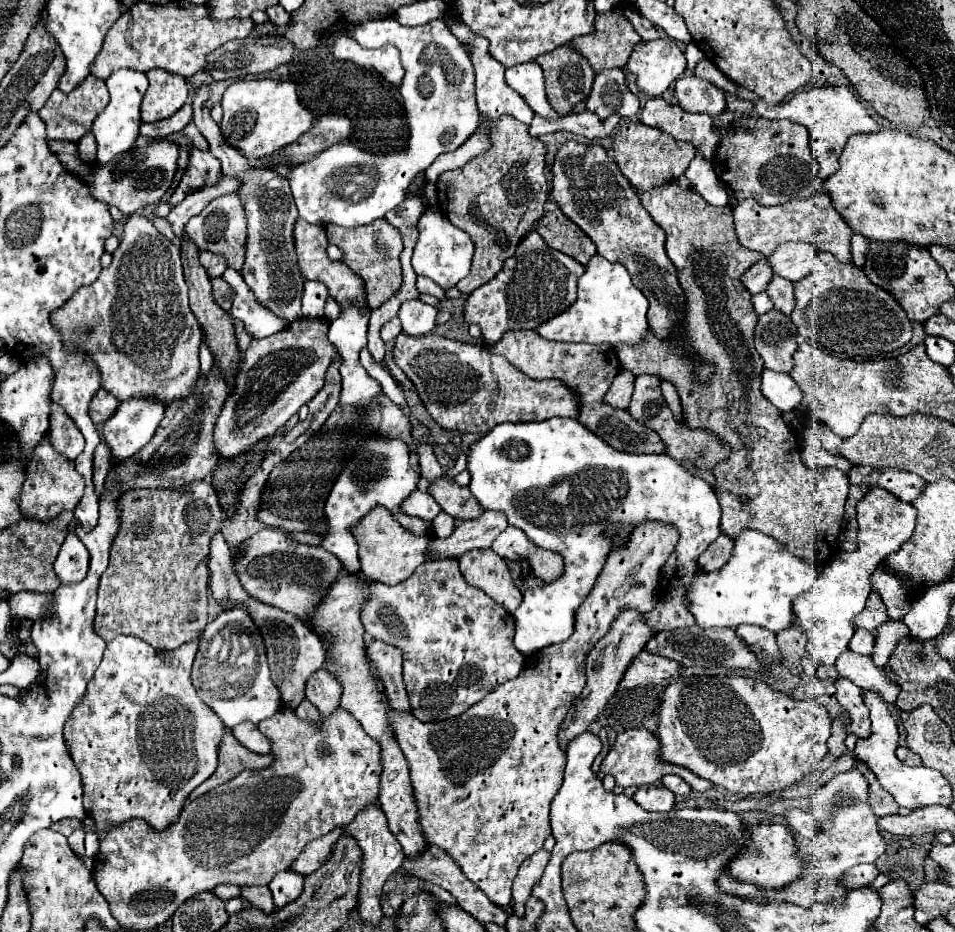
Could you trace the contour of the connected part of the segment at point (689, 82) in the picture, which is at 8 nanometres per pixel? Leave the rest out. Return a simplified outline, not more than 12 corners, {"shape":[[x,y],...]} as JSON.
{"shape":[[684,75],[674,85],[688,113],[720,115],[724,93],[712,83]]}

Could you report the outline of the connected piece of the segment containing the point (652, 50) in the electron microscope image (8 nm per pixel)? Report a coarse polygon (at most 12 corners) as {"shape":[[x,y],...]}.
{"shape":[[670,37],[642,41],[628,59],[638,89],[660,97],[684,71]]}

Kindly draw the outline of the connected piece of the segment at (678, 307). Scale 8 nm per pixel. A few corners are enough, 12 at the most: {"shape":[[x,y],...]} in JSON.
{"shape":[[562,143],[552,199],[628,269],[654,335],[682,323],[664,231],[598,143]]}

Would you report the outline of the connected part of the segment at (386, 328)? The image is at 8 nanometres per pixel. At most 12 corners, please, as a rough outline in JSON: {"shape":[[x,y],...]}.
{"shape":[[398,317],[382,325],[384,341],[396,339],[402,333]]}

